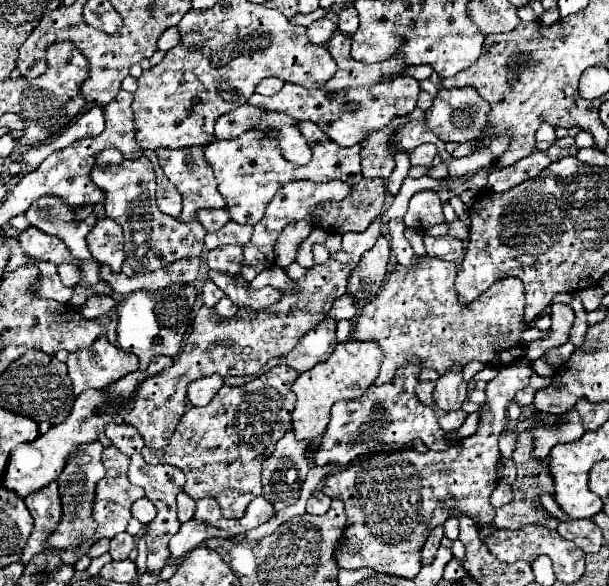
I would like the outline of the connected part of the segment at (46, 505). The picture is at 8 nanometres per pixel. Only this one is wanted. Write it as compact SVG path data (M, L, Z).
M51 482L45 488L31 492L25 498L25 504L35 520L33 532L27 540L27 546L23 548L23 562L29 562L37 552L43 550L45 538L55 530L57 522L61 520L61 502L57 492L57 482Z

